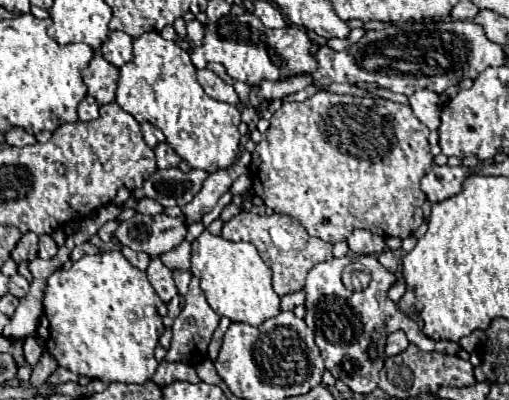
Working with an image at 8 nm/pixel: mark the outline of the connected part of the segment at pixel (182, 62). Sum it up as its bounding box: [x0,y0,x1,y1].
[116,32,240,172]

